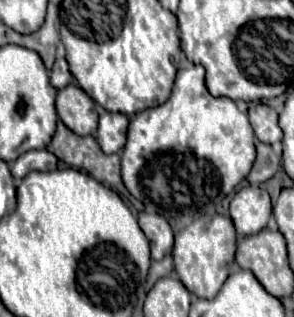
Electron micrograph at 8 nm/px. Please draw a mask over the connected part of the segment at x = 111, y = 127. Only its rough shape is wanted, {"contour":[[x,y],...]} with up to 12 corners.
{"contour":[[104,113],[96,141],[104,153],[126,143],[128,117]]}

